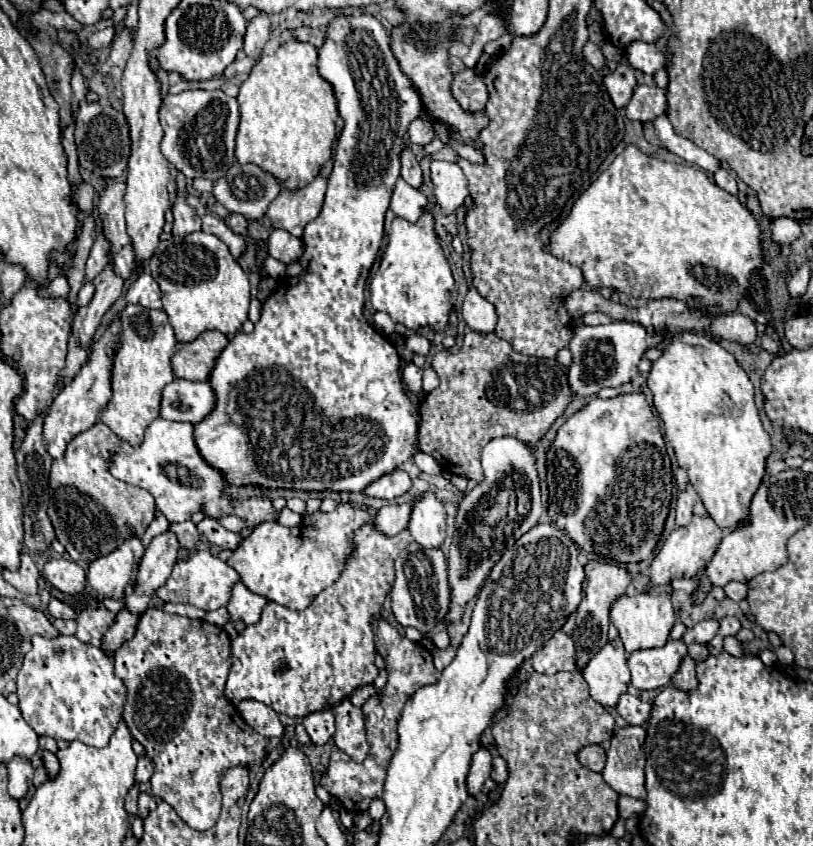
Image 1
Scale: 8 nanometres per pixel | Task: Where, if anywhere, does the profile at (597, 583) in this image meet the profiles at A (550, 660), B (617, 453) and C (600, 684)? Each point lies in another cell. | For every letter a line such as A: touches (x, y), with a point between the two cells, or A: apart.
A: touches (575, 651)
B: touches (614, 560)
C: touches (594, 654)

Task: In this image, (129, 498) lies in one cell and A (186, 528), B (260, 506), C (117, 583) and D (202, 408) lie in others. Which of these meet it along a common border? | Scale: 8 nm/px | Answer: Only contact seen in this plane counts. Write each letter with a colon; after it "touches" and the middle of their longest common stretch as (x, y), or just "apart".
A: apart
B: touches (126, 481)
C: touches (107, 553)
D: apart

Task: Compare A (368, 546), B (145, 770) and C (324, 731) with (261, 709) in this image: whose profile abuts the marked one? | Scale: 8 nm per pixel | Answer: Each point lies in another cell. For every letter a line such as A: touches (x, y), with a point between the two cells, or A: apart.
A: touches (263, 702)
B: apart
C: apart

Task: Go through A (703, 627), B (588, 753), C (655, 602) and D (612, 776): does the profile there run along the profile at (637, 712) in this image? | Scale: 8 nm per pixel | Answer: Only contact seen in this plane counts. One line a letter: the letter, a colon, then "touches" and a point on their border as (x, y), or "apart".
A: apart
B: apart
C: apart
D: touches (635, 724)

